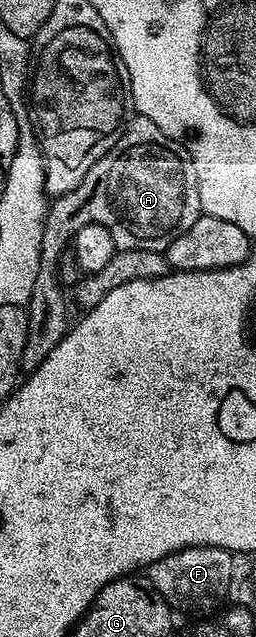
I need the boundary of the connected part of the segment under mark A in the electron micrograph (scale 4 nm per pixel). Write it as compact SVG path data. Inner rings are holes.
M135 114L128 119L127 128L117 138L114 146L103 155L85 174L85 178L72 192L64 196L56 196L50 201L43 227L43 241L41 242L41 258L39 259L39 273L37 282L33 282L31 296L27 299L27 337L23 351L22 371L29 374L49 358L53 346L61 342L67 334L69 321L67 321L67 308L63 305L64 285L59 278L59 259L72 247L77 230L81 226L100 224L113 234L116 249L151 250L166 253L167 247L174 242L199 216L204 215L201 206L201 190L197 186L197 166L189 154L189 150L169 138L149 118Z

